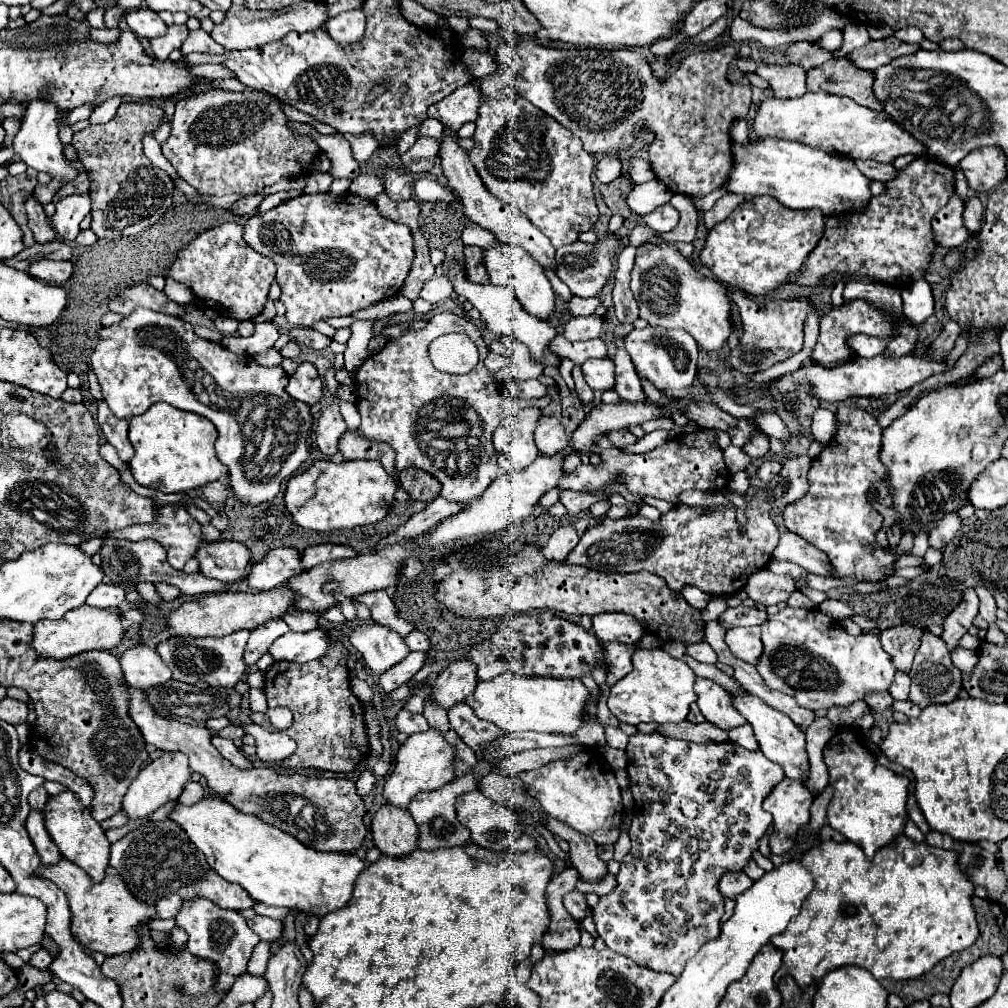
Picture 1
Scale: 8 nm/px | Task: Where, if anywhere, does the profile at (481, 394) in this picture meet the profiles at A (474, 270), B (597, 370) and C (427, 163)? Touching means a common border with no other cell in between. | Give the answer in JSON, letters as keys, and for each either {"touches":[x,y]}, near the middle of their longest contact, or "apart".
{"A":"apart","B":"apart","C":"apart"}

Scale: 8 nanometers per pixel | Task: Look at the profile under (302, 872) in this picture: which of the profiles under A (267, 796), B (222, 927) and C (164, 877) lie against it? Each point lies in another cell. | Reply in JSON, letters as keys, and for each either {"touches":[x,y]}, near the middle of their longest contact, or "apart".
{"A":{"touches":[279,827]},"B":"apart","C":{"touches":[213,870]}}

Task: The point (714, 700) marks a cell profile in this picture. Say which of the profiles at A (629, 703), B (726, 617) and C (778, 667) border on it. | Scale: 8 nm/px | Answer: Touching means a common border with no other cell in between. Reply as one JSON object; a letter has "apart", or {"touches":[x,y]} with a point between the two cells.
{"A":{"touches":[695,691]},"B":"apart","C":"apart"}

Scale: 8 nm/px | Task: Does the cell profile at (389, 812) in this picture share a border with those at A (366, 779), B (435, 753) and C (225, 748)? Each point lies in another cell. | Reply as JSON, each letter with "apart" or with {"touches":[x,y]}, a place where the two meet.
{"A":"apart","B":{"touches":[397,805]},"C":"apart"}

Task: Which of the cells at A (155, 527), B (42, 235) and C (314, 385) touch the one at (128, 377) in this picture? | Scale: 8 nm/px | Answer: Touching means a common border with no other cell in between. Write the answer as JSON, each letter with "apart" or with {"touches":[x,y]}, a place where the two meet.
{"A":"apart","B":"apart","C":{"touches":[294,397]}}

